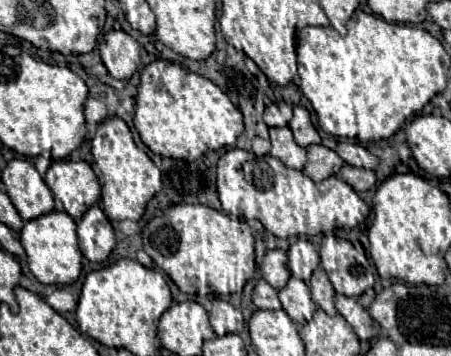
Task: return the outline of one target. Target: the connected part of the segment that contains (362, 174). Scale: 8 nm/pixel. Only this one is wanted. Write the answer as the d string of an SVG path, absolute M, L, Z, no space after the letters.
M344 164L340 174L338 174L346 184L350 184L356 192L366 192L370 188L376 186L376 176L372 170L362 170L362 168L354 168Z

